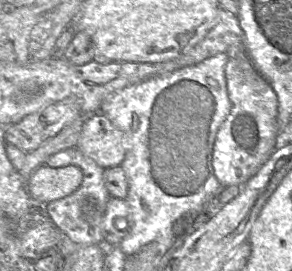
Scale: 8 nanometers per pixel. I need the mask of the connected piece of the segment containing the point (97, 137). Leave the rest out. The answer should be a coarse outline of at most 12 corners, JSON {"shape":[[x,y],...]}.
{"shape":[[85,119],[76,147],[103,169],[125,158],[121,131]]}

